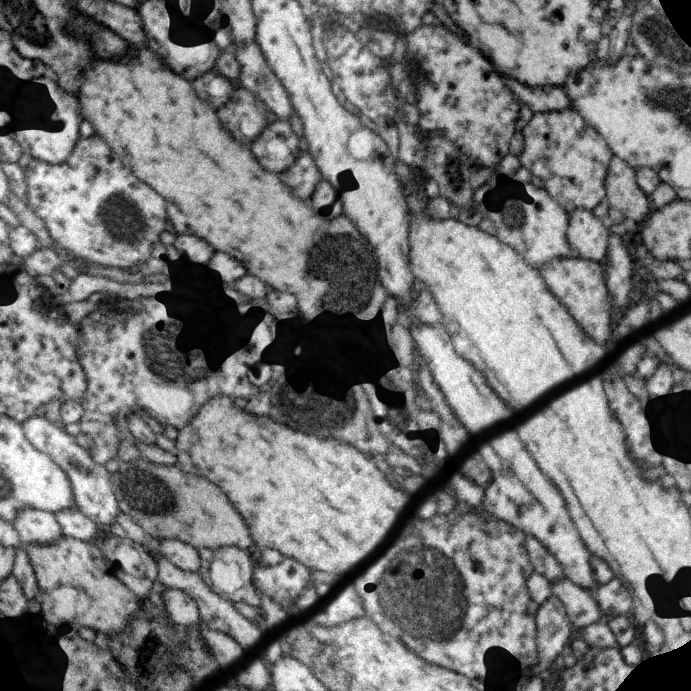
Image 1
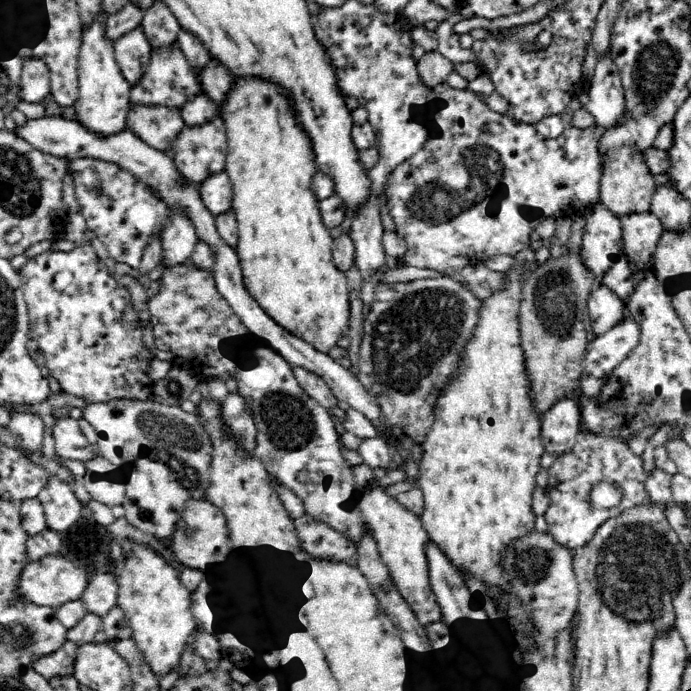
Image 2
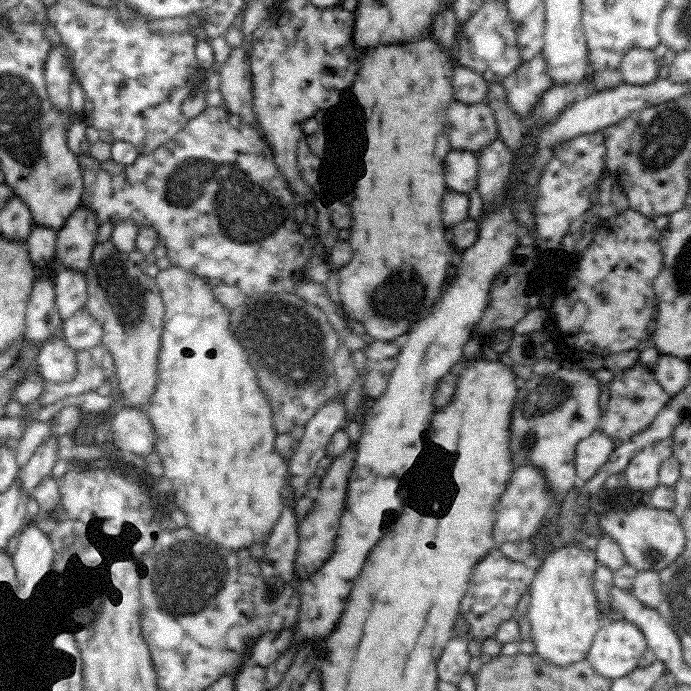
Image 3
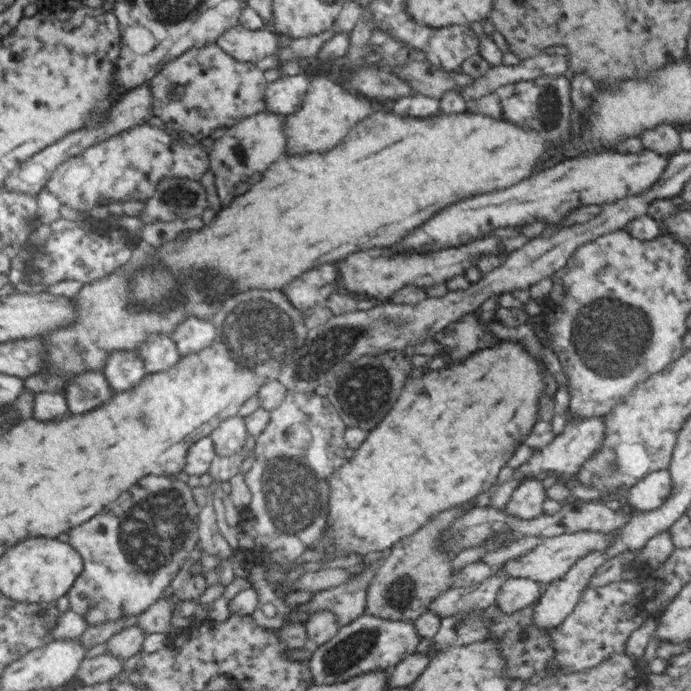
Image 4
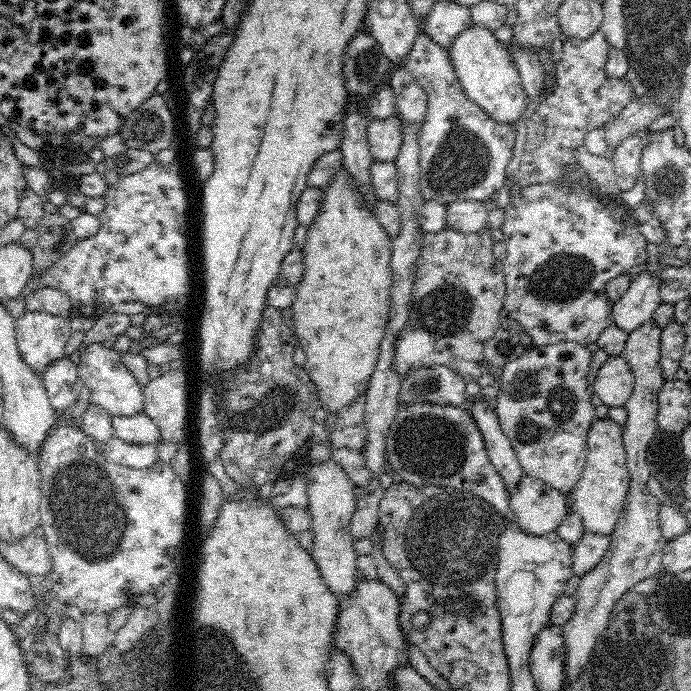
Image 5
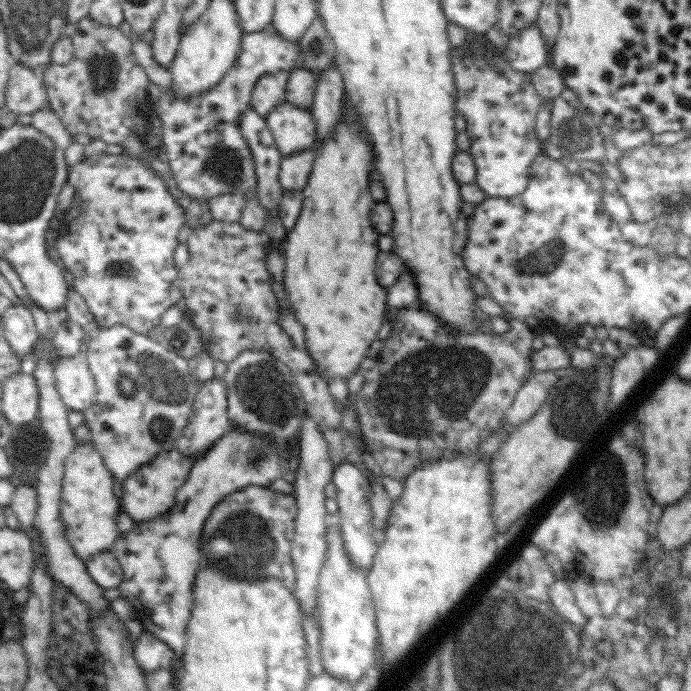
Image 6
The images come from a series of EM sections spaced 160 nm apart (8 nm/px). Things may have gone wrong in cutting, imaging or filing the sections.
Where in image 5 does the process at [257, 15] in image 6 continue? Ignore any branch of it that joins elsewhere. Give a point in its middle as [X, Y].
[448, 19]

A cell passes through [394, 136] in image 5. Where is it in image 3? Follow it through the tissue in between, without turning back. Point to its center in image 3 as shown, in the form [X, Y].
[472, 129]

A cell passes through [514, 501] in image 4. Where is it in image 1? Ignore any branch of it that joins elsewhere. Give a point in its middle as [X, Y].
[289, 579]

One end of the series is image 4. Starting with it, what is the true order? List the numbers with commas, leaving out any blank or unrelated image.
4, 1, 3, 2, 6, 5

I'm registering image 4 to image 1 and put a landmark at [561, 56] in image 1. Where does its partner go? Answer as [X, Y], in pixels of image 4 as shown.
[117, 62]

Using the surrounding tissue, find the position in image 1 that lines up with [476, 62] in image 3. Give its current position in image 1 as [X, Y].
[202, 75]

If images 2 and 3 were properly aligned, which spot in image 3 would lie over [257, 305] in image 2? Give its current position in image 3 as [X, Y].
[428, 295]

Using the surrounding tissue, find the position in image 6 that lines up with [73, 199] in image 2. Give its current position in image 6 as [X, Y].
[152, 110]

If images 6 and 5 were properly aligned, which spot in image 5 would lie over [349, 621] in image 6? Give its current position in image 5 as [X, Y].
[351, 604]

